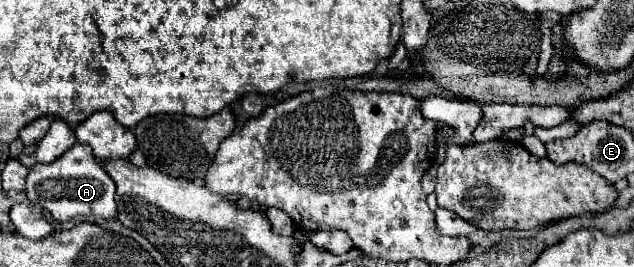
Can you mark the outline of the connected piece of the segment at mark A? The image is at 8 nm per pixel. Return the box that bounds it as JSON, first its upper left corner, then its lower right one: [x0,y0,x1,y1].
[26,144,116,222]

